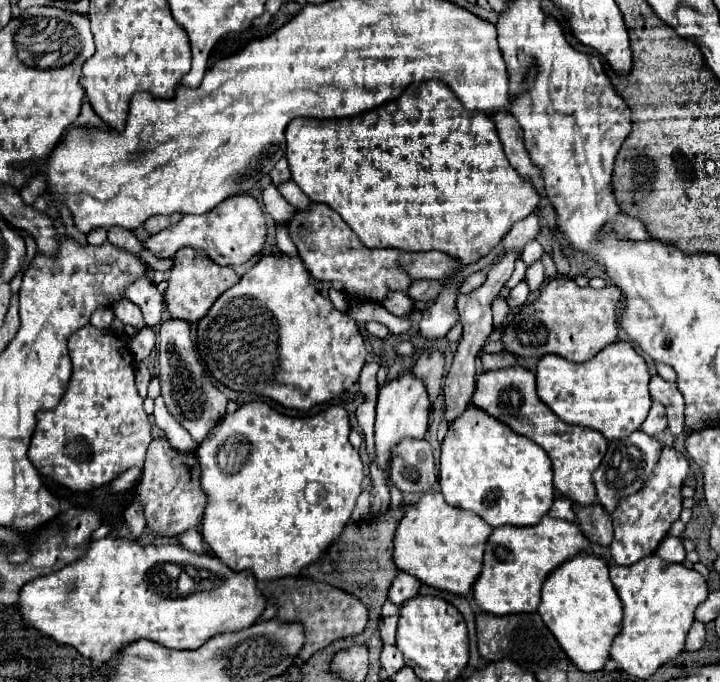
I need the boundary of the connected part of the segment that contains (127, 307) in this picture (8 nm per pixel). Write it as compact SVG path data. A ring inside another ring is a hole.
M121 298L119 302L115 302L115 304L111 306L111 310L113 310L113 314L115 314L123 324L131 324L135 330L141 330L141 328L145 326L145 322L141 320L141 310L139 310L133 302L129 302L129 300L125 300L125 298Z

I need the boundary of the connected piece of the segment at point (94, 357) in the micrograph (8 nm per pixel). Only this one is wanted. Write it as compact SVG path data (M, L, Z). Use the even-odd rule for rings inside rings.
M87 324L67 338L67 350L73 364L71 380L61 402L53 410L37 412L37 428L29 446L29 460L41 476L51 476L71 490L87 492L91 488L111 484L133 466L143 466L145 452L151 442L151 422L143 410L143 400L137 394L133 354L123 338Z

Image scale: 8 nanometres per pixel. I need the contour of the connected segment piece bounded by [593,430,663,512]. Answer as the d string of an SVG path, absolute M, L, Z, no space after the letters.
M637 430L621 440L611 440L607 446L607 452L599 464L599 468L593 472L593 484L597 490L597 502L607 510L613 512L617 506L617 500L623 496L629 496L633 492L639 492L649 474L653 472L657 464L657 456L661 452L663 444L651 436L645 436L645 432Z

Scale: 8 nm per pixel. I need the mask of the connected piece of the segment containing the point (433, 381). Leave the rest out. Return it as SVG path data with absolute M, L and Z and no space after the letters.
M427 350L421 354L421 358L417 360L417 364L413 366L413 372L417 376L421 376L421 380L425 380L427 388L429 388L429 396L435 402L439 392L441 392L441 384L443 384L443 376L445 376L445 356L439 350Z

